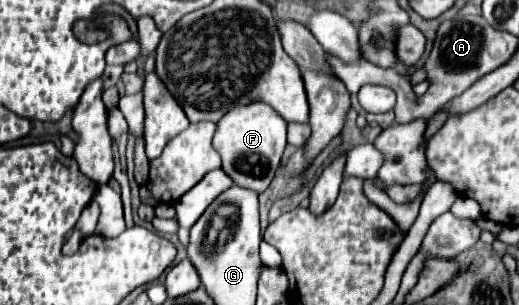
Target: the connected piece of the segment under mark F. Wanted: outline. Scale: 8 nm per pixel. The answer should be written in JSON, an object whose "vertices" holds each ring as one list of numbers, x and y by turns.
{"vertices":[[264,102,238,106,224,114,214,134,214,148,222,156,222,170,226,170,234,184,254,192,264,192,268,188,286,148,286,126,286,120]]}

